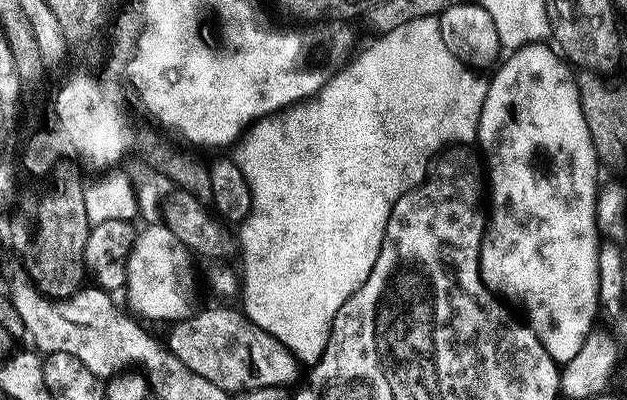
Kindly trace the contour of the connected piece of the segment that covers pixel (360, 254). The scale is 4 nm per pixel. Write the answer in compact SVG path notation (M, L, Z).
M436 16L415 18L403 26L390 32L380 33L370 48L365 48L342 72L326 79L321 91L308 101L309 112L302 116L289 116L285 120L285 132L277 132L273 137L260 136L253 130L246 131L245 157L239 163L245 180L249 183L249 215L245 217L241 228L241 260L245 263L245 305L243 311L255 326L259 326L267 334L274 336L285 348L291 350L302 365L312 366L319 362L329 341L329 331L333 325L335 314L367 282L367 274L371 274L371 266L375 266L375 258L379 258L381 243L387 230L387 222L391 218L393 204L399 202L404 192L418 188L428 177L435 157L446 146L462 145L463 140L477 140L477 127L481 121L481 107L485 101L486 81L480 80L476 71L466 68L465 63L447 46L441 33L441 21Z

